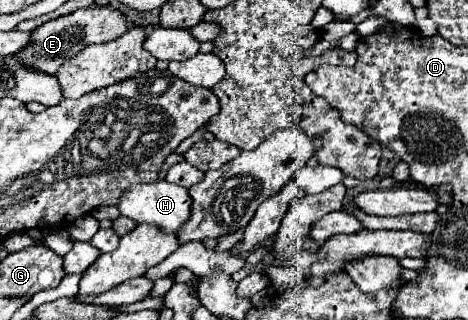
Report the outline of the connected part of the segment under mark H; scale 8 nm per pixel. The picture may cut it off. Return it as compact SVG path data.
M162 179L156 183L144 183L144 185L130 187L124 193L118 207L124 217L134 219L136 223L148 223L148 225L154 225L162 231L176 235L176 231L180 231L180 227L188 221L188 215L192 209L192 197L188 195L186 187L180 187L176 183L168 183L166 179Z

